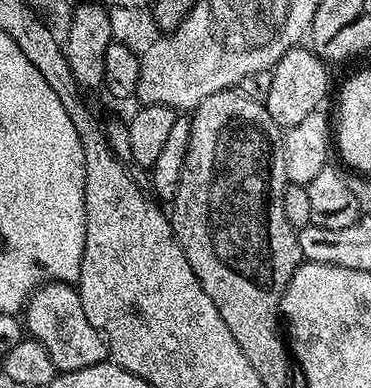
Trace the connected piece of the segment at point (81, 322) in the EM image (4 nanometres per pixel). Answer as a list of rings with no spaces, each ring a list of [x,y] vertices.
[[[47,282],[40,286],[25,304],[23,326],[28,337],[43,344],[58,372],[91,368],[109,358],[104,338],[91,328],[91,320],[87,320],[87,312],[83,312],[83,300],[77,295],[76,285]]]

